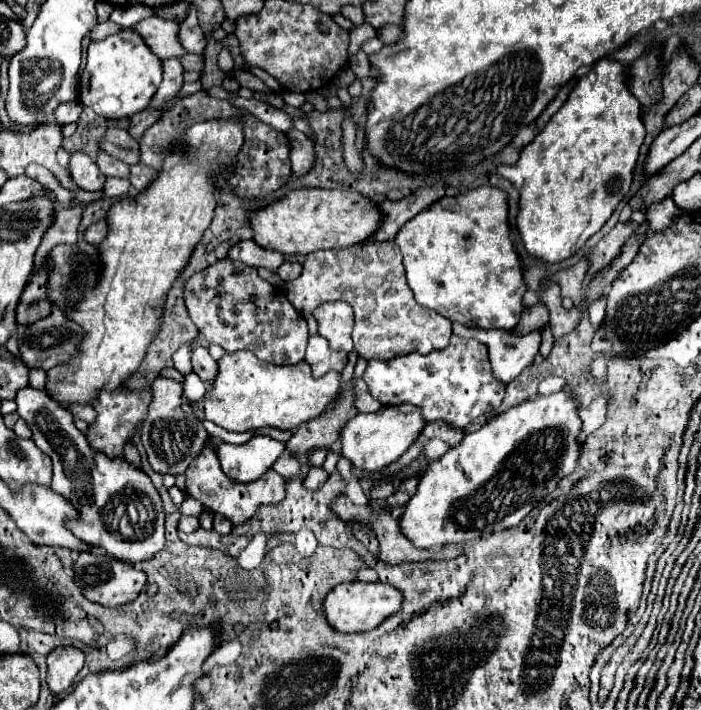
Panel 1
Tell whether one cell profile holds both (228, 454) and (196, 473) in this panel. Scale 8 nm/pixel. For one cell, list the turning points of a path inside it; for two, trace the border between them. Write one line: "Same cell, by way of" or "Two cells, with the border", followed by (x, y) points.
Two cells, with the border (215, 447), (215, 454), (220, 462), (222, 471), (231, 480), (237, 482), (255, 481), (262, 477), (268, 469), (272, 468)

